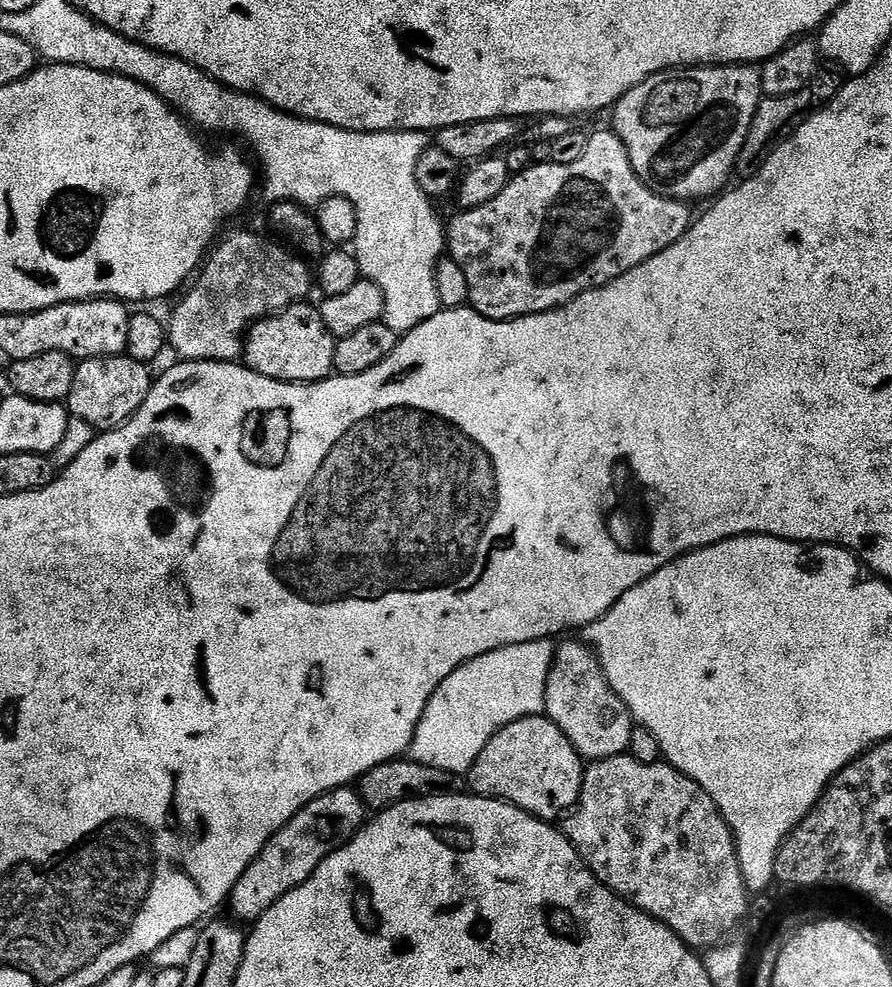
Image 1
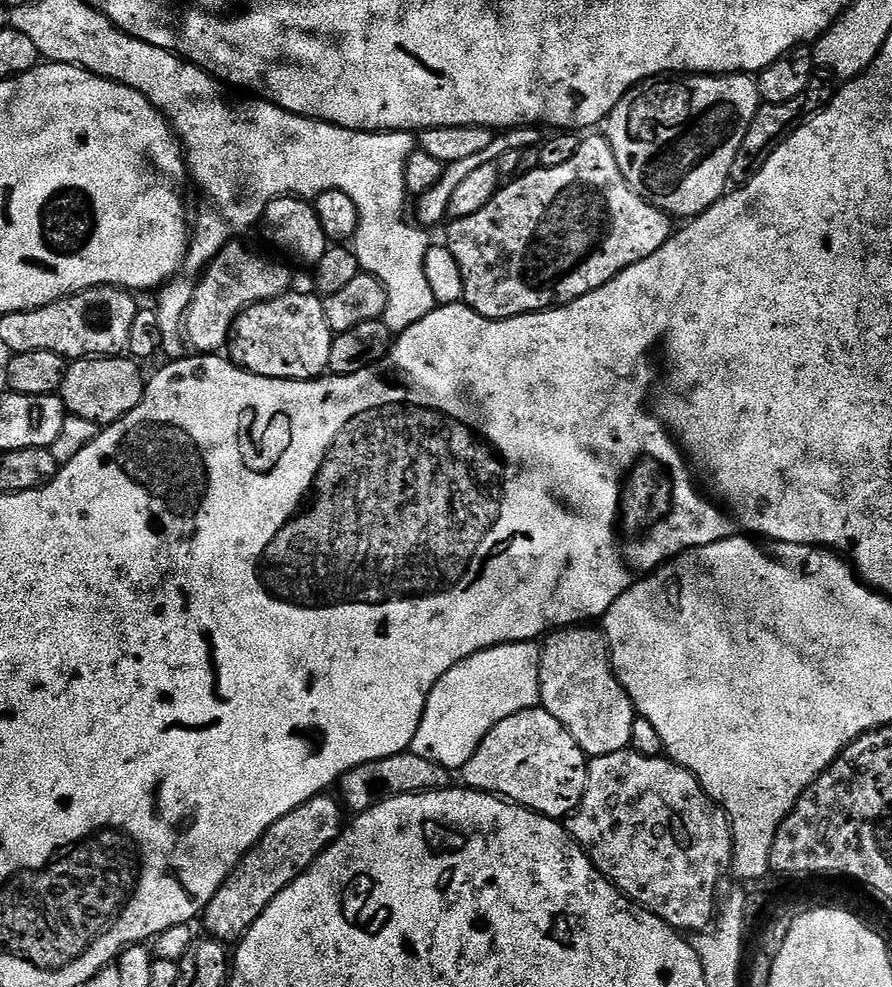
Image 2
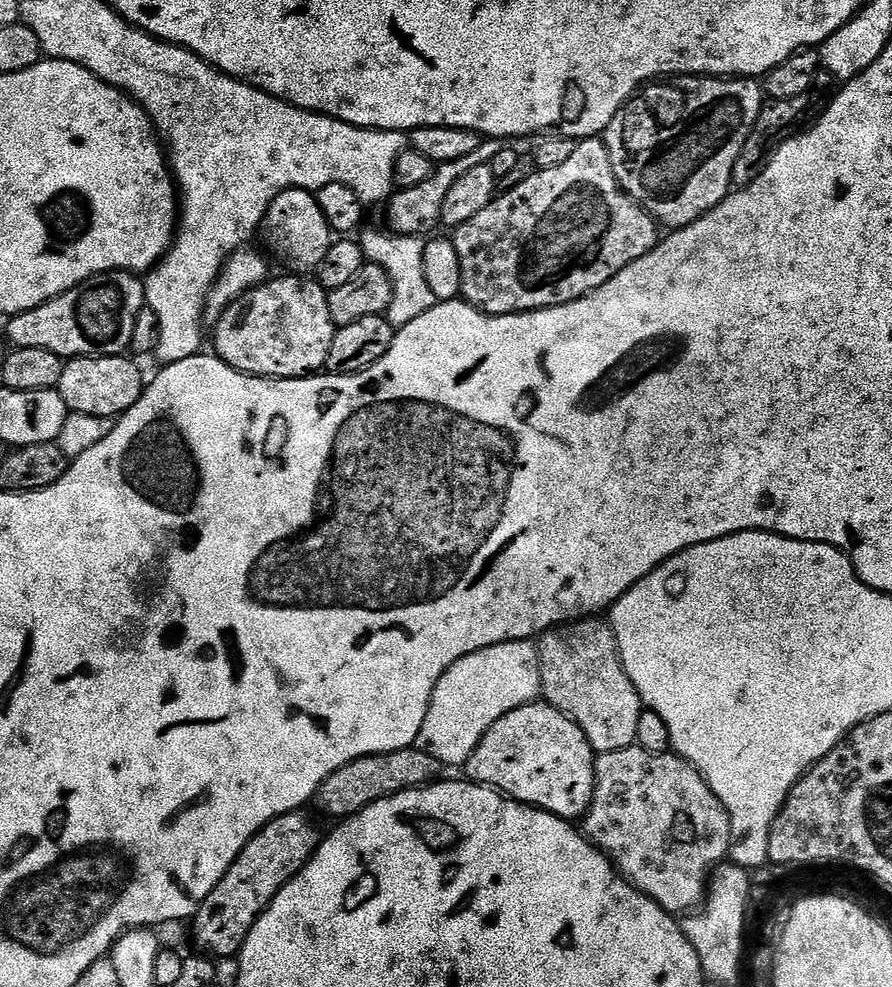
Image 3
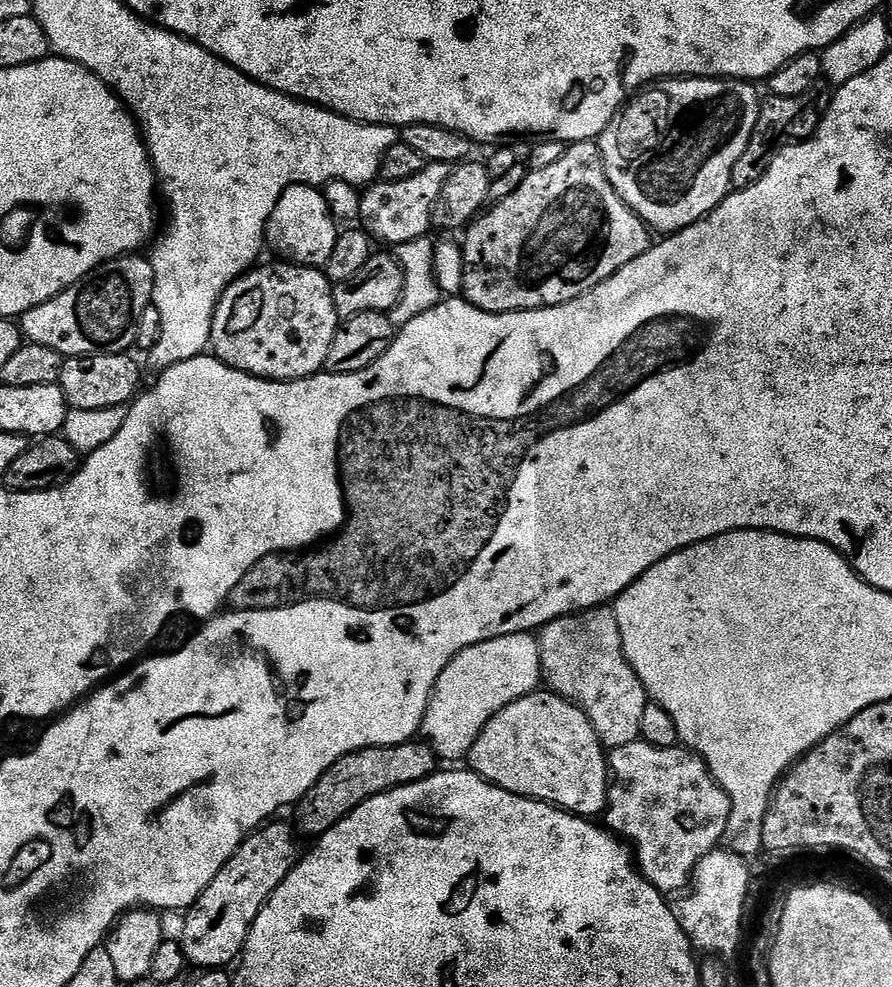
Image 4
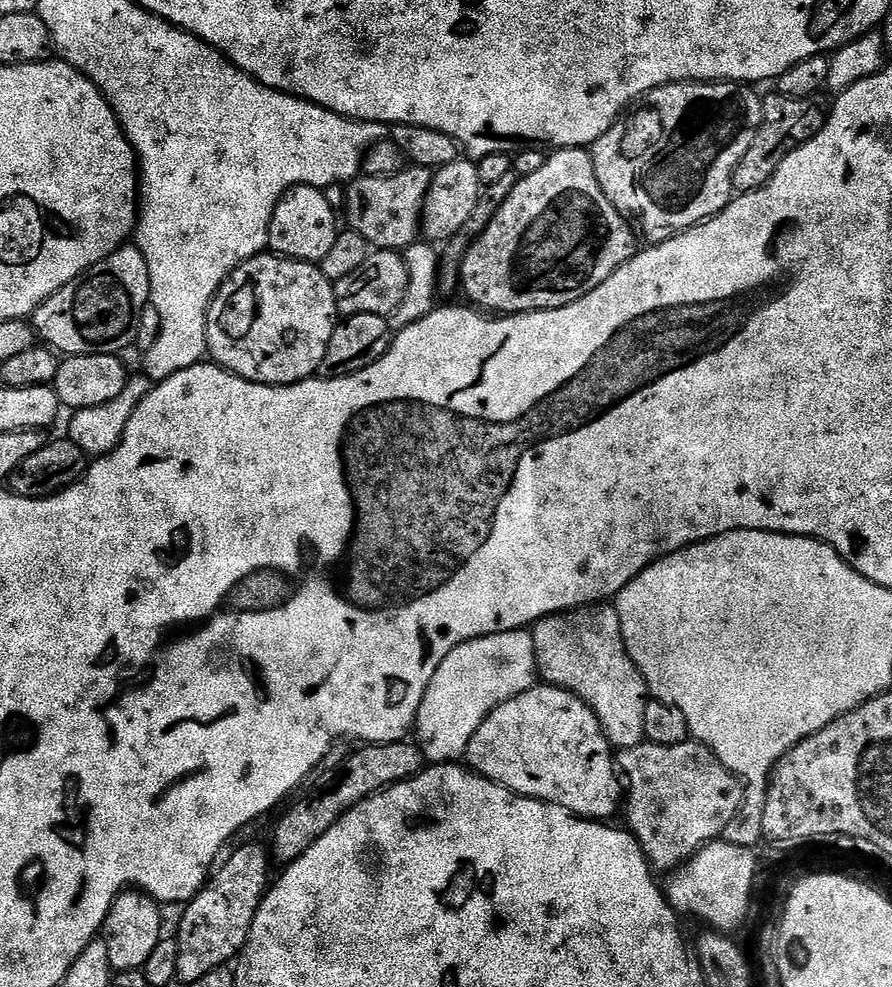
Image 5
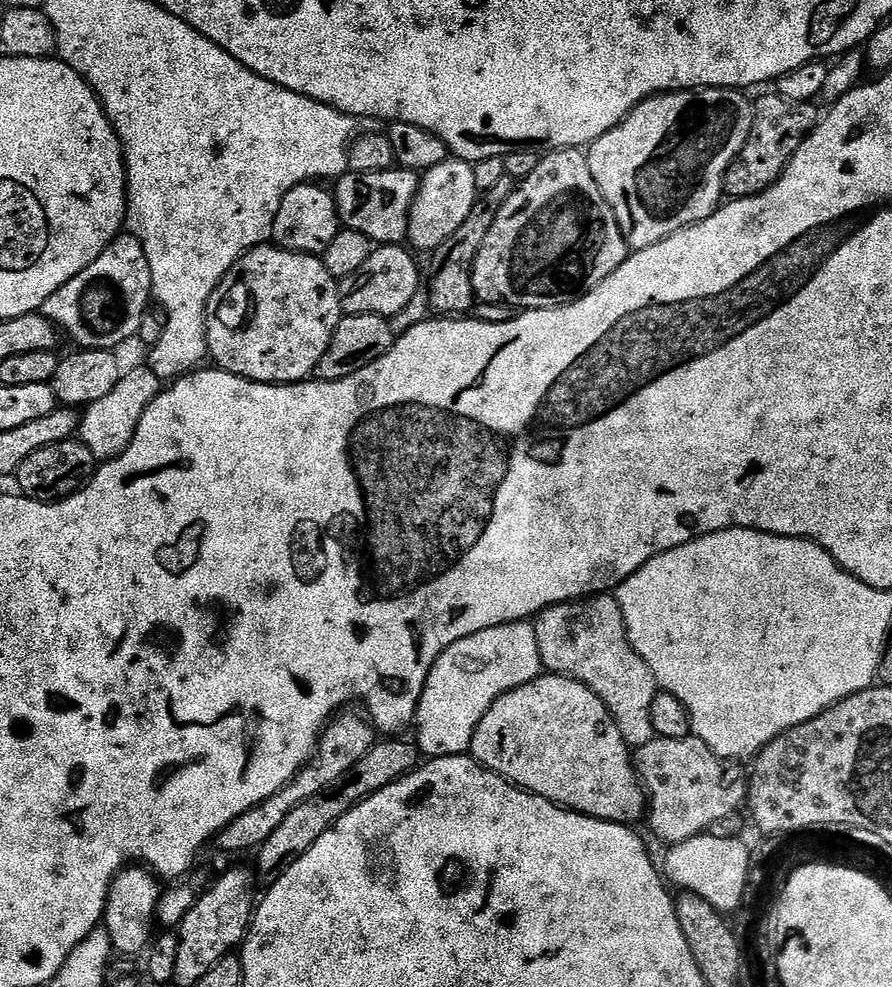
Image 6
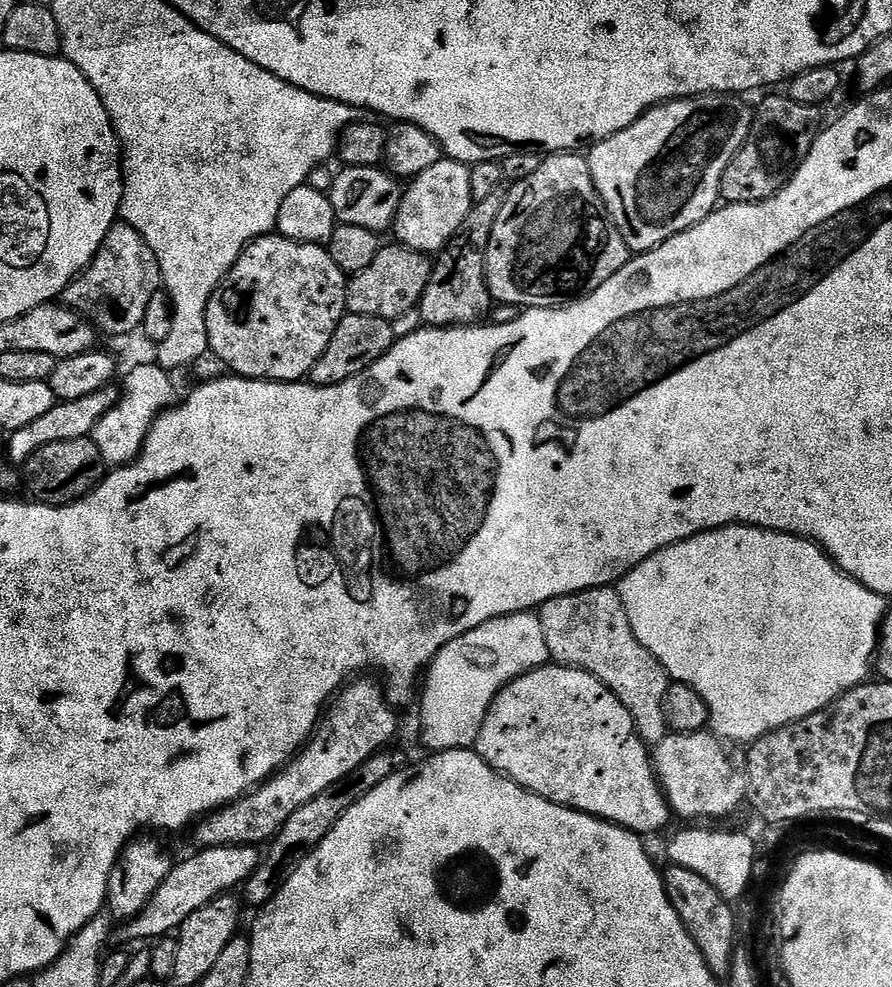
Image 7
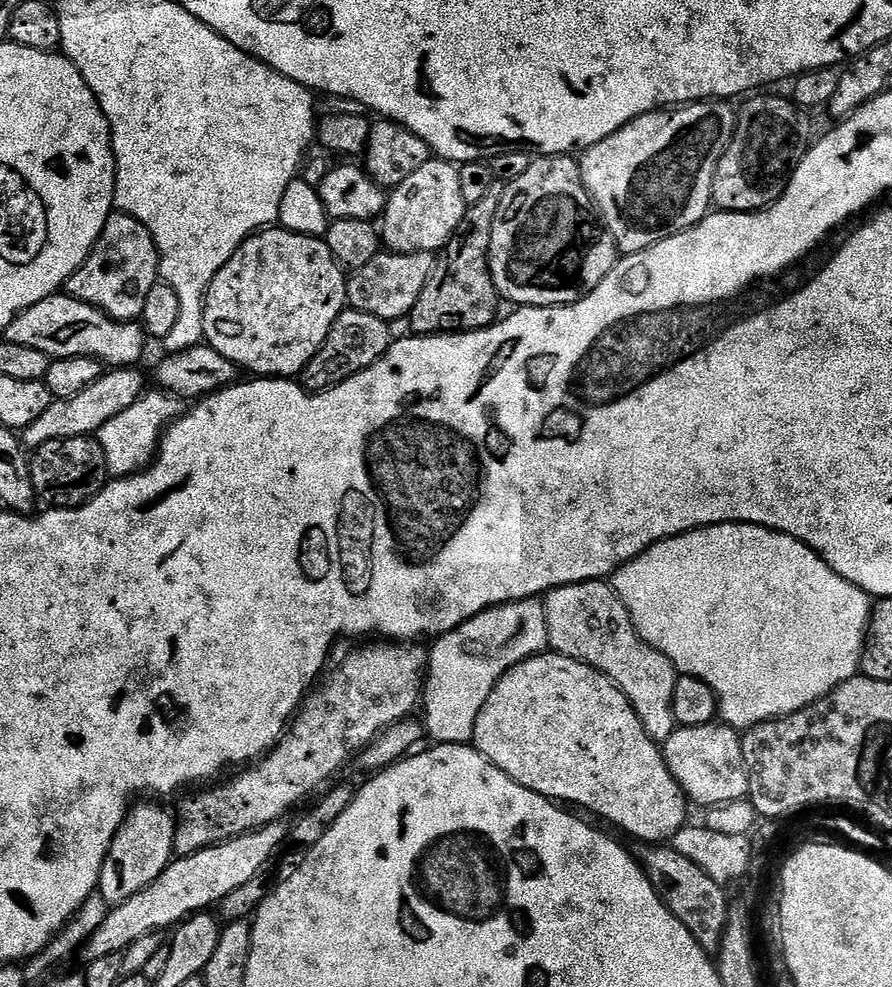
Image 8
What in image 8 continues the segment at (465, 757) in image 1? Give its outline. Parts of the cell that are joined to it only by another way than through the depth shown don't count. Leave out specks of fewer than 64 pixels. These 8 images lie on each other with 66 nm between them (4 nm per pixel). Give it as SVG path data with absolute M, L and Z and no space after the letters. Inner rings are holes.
M493 604L474 618L462 622L445 636L435 637L428 656L428 670L422 693L422 728L436 744L467 744L474 734L474 722L490 690L518 662L536 656L549 647L541 613L520 612L521 605Z

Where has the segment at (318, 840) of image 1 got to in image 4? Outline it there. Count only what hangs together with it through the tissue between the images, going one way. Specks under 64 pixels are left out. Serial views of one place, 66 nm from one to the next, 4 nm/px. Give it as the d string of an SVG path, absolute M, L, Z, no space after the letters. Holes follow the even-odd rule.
M265 823L248 835L230 862L218 870L218 878L187 909L182 937L184 958L196 970L224 970L229 967L227 964L235 965L239 961L254 918L258 918L264 903L301 859L293 825L276 823Z

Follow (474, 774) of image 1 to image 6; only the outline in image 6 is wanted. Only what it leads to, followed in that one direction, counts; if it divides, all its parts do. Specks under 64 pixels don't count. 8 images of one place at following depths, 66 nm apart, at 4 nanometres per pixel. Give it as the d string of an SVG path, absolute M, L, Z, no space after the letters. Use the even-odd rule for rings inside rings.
M541 674L526 682L526 686L518 686L502 694L502 698L498 698L494 706L486 710L482 722L478 722L470 755L484 768L503 776L508 783L546 798L561 808L629 826L635 825L635 820L645 819L646 793L636 775L634 756L624 741L624 731L604 699L583 680Z

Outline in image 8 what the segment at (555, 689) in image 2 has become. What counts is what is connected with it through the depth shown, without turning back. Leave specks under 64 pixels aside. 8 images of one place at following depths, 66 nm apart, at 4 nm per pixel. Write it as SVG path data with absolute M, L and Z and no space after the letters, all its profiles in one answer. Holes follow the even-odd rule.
M587 580L577 584L567 584L552 589L543 600L542 619L551 651L561 652L563 656L586 662L602 674L606 674L626 694L626 698L634 706L638 718L644 723L653 740L662 742L670 738L670 734L678 727L672 709L677 670L670 662L670 658L666 658L666 654L662 654L641 638L626 606L620 601L620 595L612 588L611 583L604 580Z

